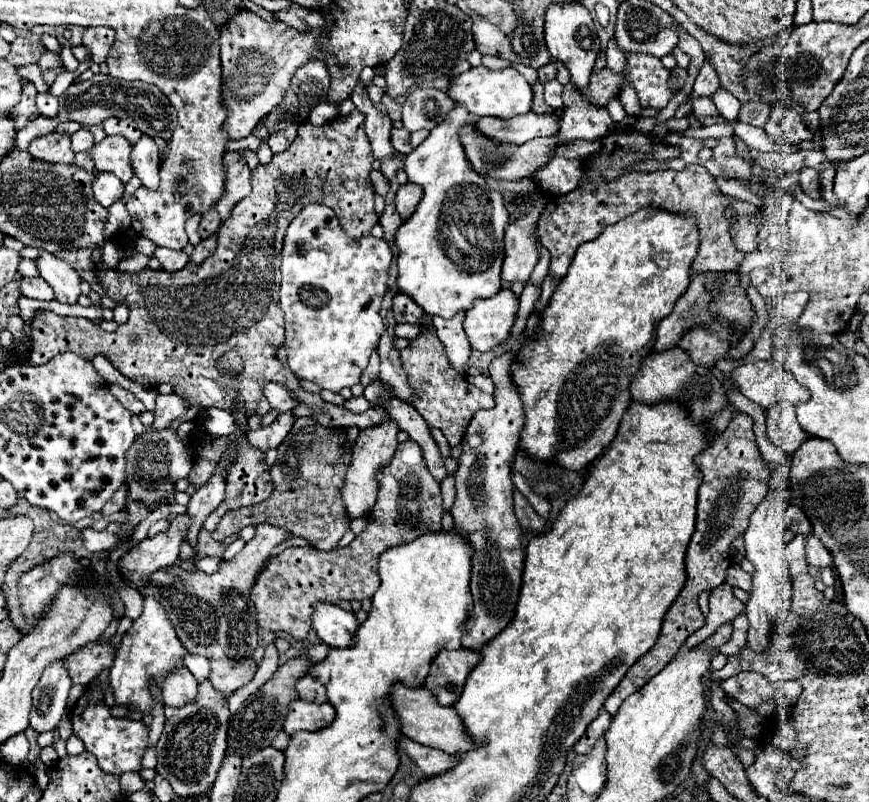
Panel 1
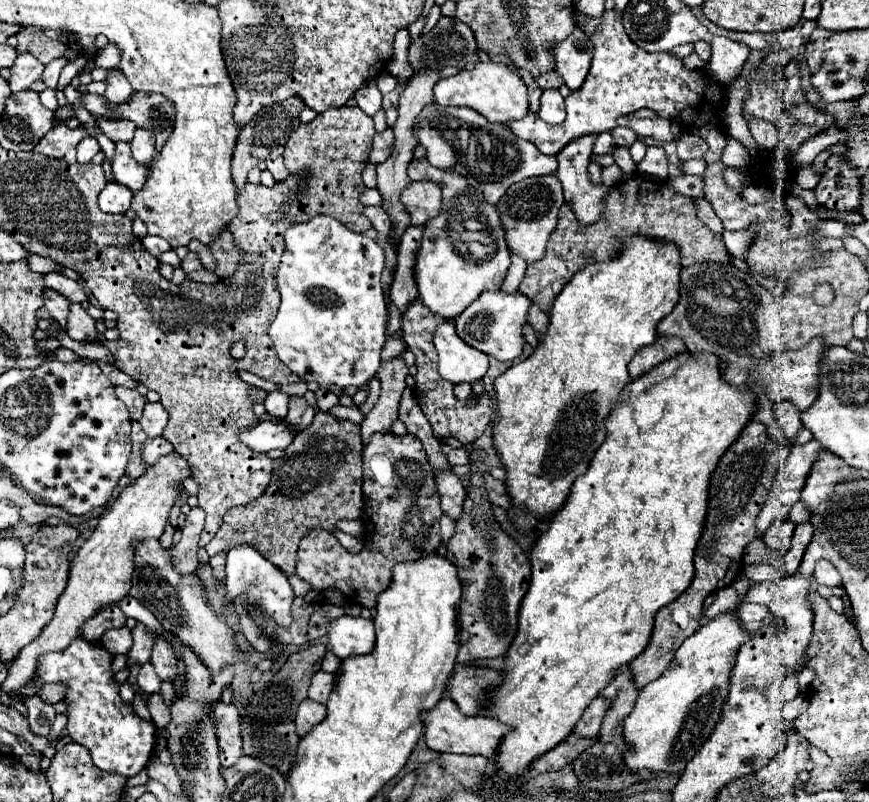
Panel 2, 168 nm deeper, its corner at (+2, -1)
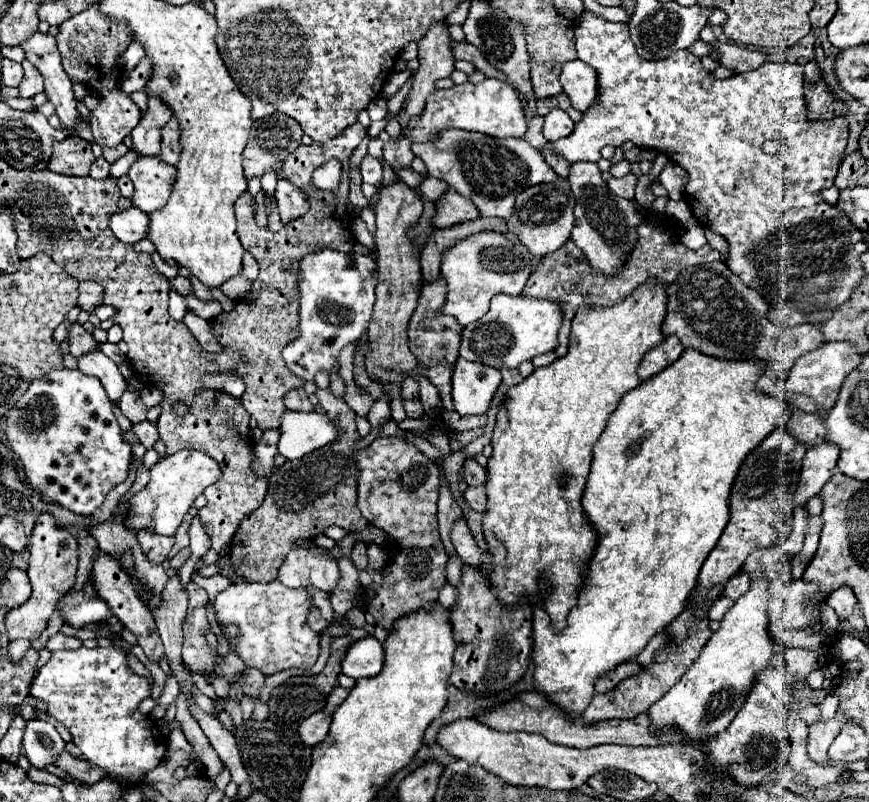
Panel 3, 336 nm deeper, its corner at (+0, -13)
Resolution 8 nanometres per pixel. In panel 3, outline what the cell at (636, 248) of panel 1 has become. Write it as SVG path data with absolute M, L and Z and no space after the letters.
M647 280L637 286L627 298L615 306L583 306L571 322L569 350L549 366L537 368L517 386L507 390L503 408L499 408L497 424L493 430L493 454L487 466L487 500L489 508L483 518L483 534L493 556L491 580L497 598L505 604L519 602L521 596L537 596L537 578L545 574L553 586L551 596L545 600L545 610L555 628L567 624L567 614L577 602L577 588L581 586L587 560L593 554L597 534L583 516L581 496L589 476L593 446L605 430L609 414L617 408L621 396L641 384L637 364L645 352L663 342L661 320L667 308L665 282Z

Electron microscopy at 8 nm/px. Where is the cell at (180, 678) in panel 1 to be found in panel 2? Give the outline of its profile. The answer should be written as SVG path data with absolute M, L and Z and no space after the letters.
M153 634L153 636L155 636L155 648L151 652L151 664L155 666L155 672L161 680L173 682L177 674L177 658L173 654L173 648L163 636L159 634Z

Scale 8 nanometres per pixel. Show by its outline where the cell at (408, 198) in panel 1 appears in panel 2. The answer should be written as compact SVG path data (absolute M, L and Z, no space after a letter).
M427 180L411 182L401 194L401 202L411 214L411 224L423 226L441 212L441 184Z

